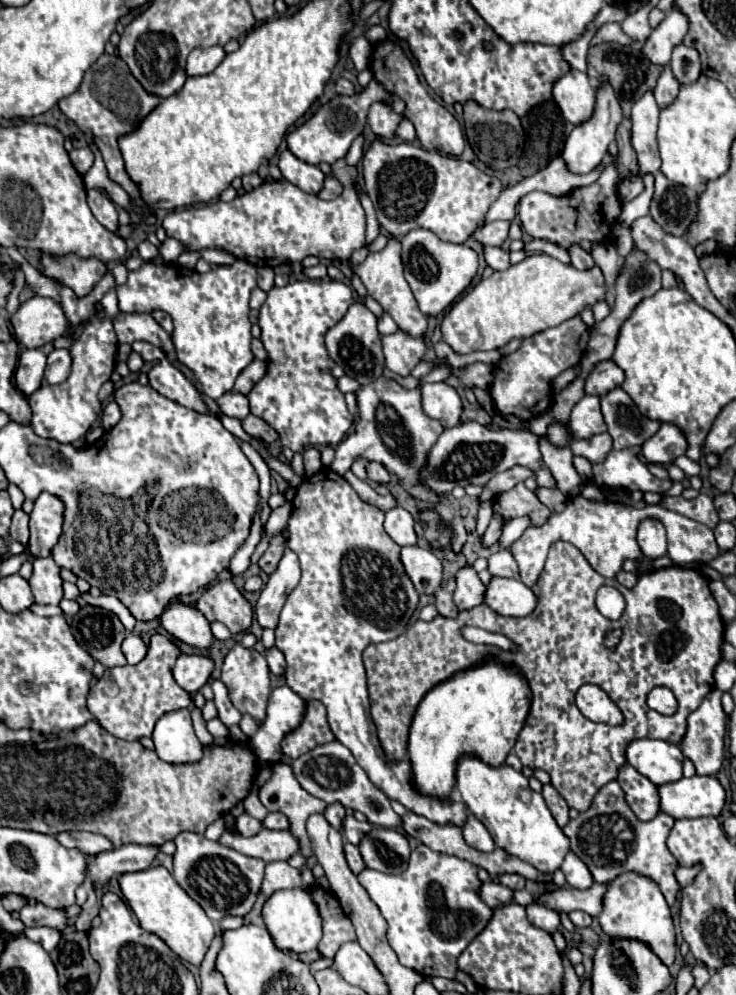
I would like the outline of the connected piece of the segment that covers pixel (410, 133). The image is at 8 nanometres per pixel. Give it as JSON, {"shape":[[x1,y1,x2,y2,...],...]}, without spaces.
{"shape":[[404,119,404,121,400,123,400,127,398,127,398,137,404,139,404,141,414,141,414,139,416,139,414,125,412,125,408,119]]}

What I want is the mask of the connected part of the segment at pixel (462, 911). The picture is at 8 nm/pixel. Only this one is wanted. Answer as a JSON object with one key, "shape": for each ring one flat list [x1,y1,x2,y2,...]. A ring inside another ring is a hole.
{"shape":[[418,845,412,851,410,865,402,875,364,869,358,881,388,921,388,941,400,963,428,979,454,979,458,955,492,919,492,909,478,897,478,889,482,887,478,867,454,855,436,853,426,845]]}

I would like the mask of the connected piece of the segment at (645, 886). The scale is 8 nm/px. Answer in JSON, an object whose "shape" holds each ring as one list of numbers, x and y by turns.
{"shape":[[622,873,618,879,614,879,608,885,608,891,604,895,604,909,598,917,598,921,602,925,602,931,610,939,638,939,638,941,650,945,654,955,666,967,670,967,674,963,678,945,676,945,674,923,670,917,670,907,668,907,664,895,660,893,658,885,652,879,642,877,638,873]]}

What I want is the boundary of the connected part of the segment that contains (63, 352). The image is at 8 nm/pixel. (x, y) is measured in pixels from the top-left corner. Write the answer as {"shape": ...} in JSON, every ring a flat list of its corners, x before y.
{"shape":[[56,349,54,353,48,355,48,365,46,365,46,381,48,383,62,383,70,375,72,367,72,357,68,349]]}

